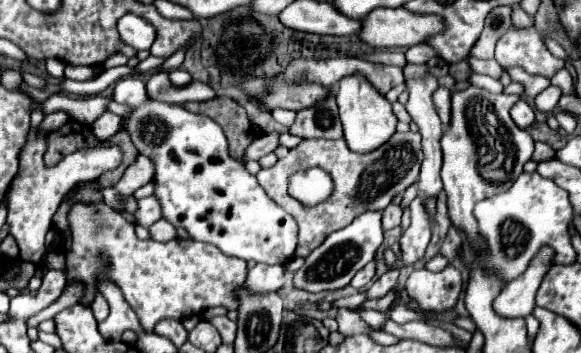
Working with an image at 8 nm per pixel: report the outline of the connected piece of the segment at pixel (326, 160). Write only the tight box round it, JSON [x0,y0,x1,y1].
[256,132,422,256]

